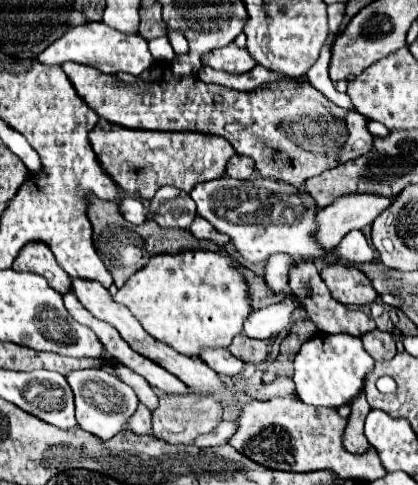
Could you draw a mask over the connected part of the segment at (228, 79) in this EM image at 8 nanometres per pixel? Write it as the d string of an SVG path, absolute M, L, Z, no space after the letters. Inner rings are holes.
M256 66L246 74L224 74L224 72L216 72L212 68L202 68L198 74L204 82L214 82L226 88L234 88L234 90L242 90L242 92L250 92L260 88L262 84L270 84L272 80L278 80L282 76L276 76L276 72L268 72L264 66Z

